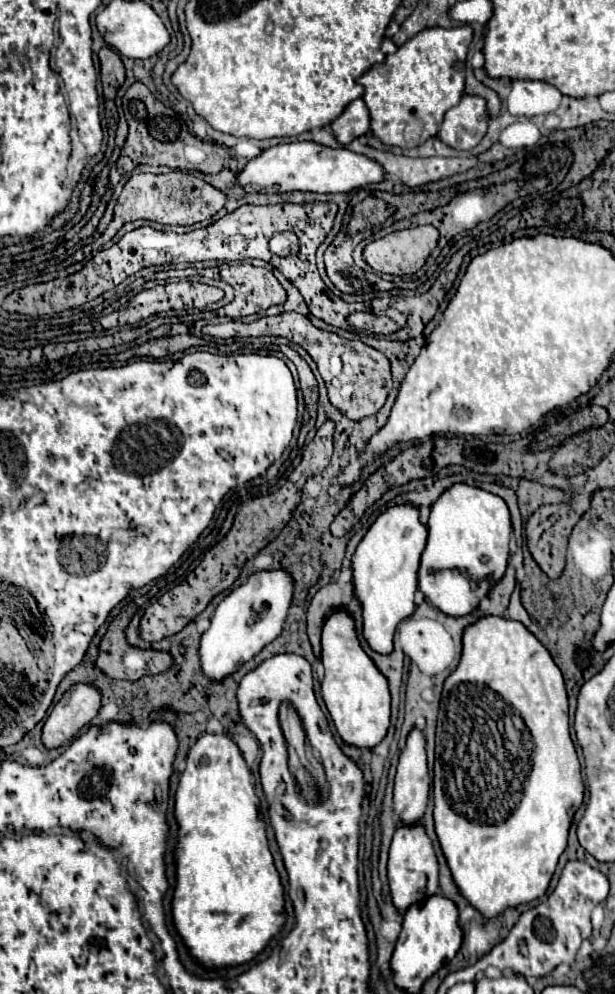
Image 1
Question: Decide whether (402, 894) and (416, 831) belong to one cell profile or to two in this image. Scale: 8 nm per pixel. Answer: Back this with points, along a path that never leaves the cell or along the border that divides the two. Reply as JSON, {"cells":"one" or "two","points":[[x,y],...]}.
{"cells":"one","points":[[391,867],[416,845]]}

